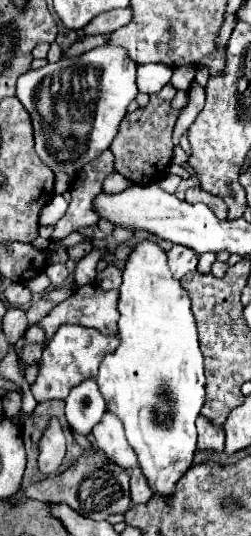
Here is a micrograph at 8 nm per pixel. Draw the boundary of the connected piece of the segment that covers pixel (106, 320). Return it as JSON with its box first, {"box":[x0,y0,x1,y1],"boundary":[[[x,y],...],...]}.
{"box":[40,283,118,339],"boundary":[[[98,283],[78,287],[66,301],[58,303],[40,325],[46,329],[46,339],[64,323],[78,323],[84,327],[94,327],[104,335],[118,333],[118,291],[104,291]]]}

